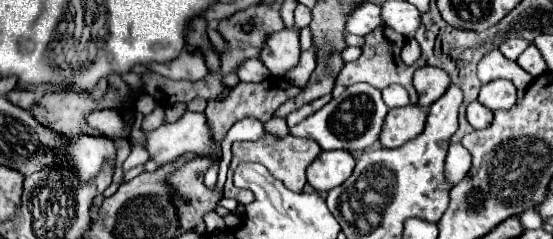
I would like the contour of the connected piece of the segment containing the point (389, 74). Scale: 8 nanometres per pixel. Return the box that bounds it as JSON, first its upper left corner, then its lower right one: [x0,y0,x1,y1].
[336,22,418,104]

